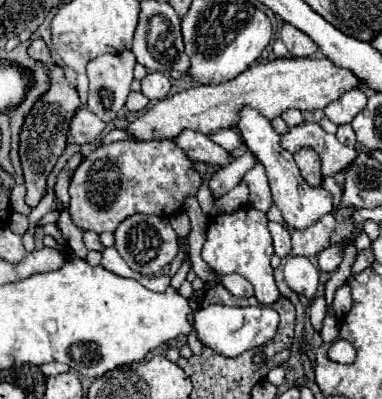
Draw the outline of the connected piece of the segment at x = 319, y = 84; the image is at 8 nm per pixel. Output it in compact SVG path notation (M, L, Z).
M283 58L273 60L265 64L249 66L243 74L237 78L223 82L223 84L201 84L193 86L189 90L183 90L175 96L167 96L159 100L153 108L143 112L139 118L135 118L125 130L137 140L173 140L183 130L195 130L203 134L215 134L225 128L233 128L239 122L239 112L249 106L261 112L267 120L273 120L281 116L289 108L297 108L301 112L305 110L317 110L325 108L329 102L337 100L343 92L355 88L359 80L345 68L339 68L331 64L331 60L321 58Z

